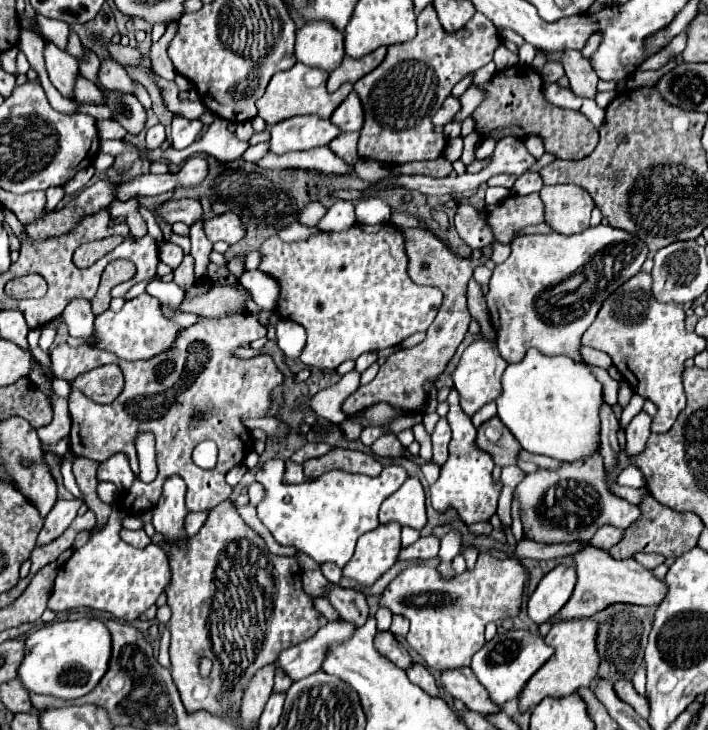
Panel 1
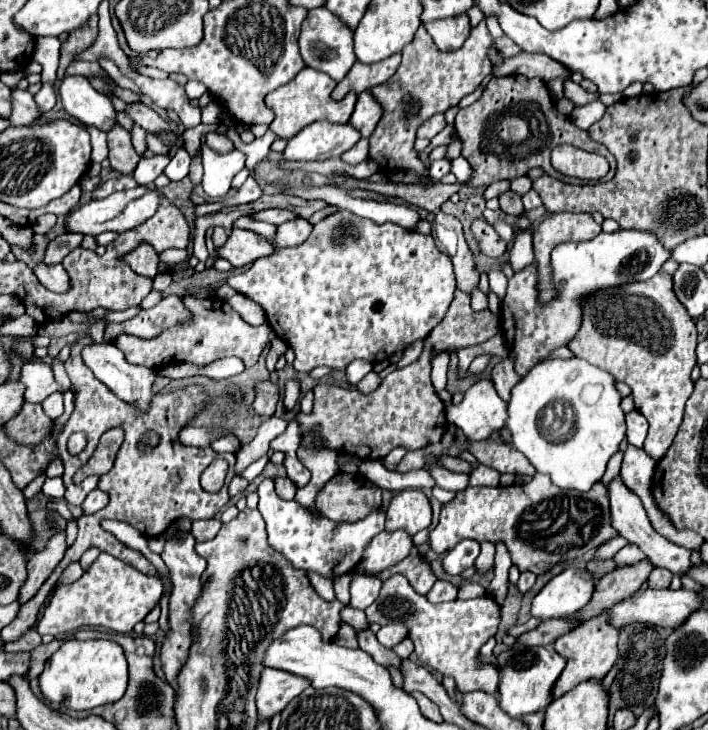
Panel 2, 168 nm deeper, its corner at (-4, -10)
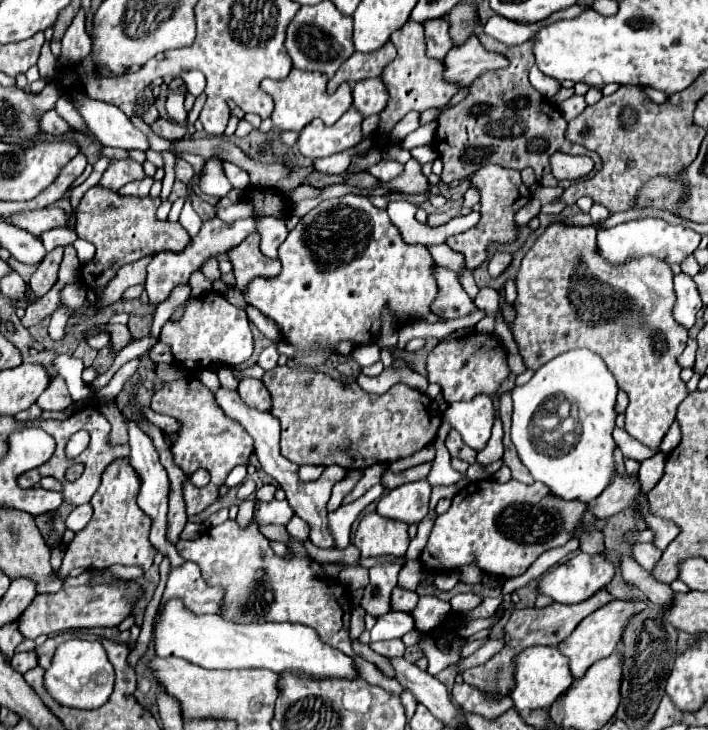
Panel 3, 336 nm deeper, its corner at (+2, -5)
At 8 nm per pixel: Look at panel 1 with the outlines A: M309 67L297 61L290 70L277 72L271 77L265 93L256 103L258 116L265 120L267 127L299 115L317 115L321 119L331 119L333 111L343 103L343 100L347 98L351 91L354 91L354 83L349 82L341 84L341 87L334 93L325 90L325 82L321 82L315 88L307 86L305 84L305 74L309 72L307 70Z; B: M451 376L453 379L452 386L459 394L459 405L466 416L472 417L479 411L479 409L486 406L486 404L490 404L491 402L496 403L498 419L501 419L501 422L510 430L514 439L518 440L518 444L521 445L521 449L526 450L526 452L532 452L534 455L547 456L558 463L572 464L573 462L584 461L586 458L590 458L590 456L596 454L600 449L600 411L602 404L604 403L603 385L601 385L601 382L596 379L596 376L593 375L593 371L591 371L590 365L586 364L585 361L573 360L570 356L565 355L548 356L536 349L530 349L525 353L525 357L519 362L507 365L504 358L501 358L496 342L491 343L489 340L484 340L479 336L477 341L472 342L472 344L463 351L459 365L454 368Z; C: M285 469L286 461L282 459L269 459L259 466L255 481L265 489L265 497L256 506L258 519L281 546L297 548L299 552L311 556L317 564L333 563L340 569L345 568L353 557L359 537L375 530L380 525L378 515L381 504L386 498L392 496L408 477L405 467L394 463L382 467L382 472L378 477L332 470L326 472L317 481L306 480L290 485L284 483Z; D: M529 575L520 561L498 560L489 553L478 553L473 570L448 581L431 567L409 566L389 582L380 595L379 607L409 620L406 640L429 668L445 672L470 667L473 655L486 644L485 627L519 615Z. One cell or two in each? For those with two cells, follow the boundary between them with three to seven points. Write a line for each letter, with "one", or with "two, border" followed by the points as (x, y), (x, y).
A: one
B: two, border (507, 365), (501, 376), (501, 393), (496, 398), (496, 402)
C: one
D: one

